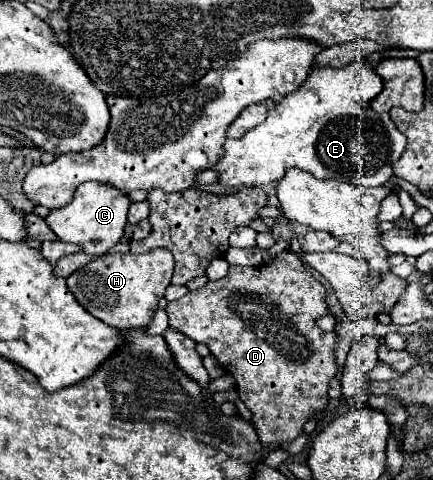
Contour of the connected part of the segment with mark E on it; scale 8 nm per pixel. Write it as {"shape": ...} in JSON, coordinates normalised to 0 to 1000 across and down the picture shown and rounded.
{"shape":[[[824,123],[797,144],[746,140],[718,148],[704,177],[658,198],[658,206],[621,231],[603,260],[570,273],[557,290],[520,294],[520,323],[501,335],[501,344],[492,344],[501,381],[520,390],[607,390],[649,377],[663,352],[686,348],[723,360],[732,373],[783,373],[843,390],[885,385],[908,365],[908,340],[935,315],[940,294],[935,281],[912,269],[898,235],[866,235],[857,227],[857,210],[880,194],[880,185],[880,165],[861,152],[861,140],[843,123]]]}

